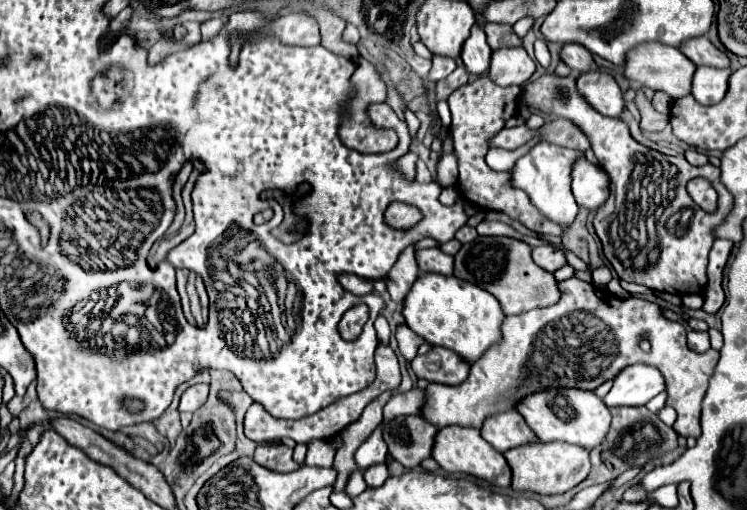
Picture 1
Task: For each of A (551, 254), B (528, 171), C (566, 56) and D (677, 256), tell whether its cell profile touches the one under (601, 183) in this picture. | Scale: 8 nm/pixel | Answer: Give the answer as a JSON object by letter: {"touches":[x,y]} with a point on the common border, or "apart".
{"A":"apart","B":{"touches":[570,180]},"C":"apart","D":{"touches":[608,185]}}

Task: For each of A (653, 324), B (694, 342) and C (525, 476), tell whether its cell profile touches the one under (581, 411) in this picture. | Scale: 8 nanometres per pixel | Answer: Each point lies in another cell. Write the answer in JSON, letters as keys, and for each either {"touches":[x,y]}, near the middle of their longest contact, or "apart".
{"A":{"touches":[552,387]},"B":"apart","C":{"touches":[564,442]}}

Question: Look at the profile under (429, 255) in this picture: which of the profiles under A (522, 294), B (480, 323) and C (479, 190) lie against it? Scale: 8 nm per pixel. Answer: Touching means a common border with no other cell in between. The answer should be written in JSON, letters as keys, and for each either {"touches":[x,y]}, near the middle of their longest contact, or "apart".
{"A":{"touches":[453,265]},"B":{"touches":[437,273]},"C":"apart"}

